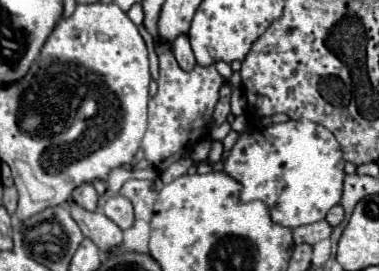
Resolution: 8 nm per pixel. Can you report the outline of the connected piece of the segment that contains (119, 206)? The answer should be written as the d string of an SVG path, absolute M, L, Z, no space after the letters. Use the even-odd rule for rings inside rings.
M121 195L111 197L111 199L105 203L105 209L103 209L103 211L105 211L105 215L107 215L111 221L115 221L121 229L131 227L133 221L135 221L131 201L127 201L127 199L121 197Z

